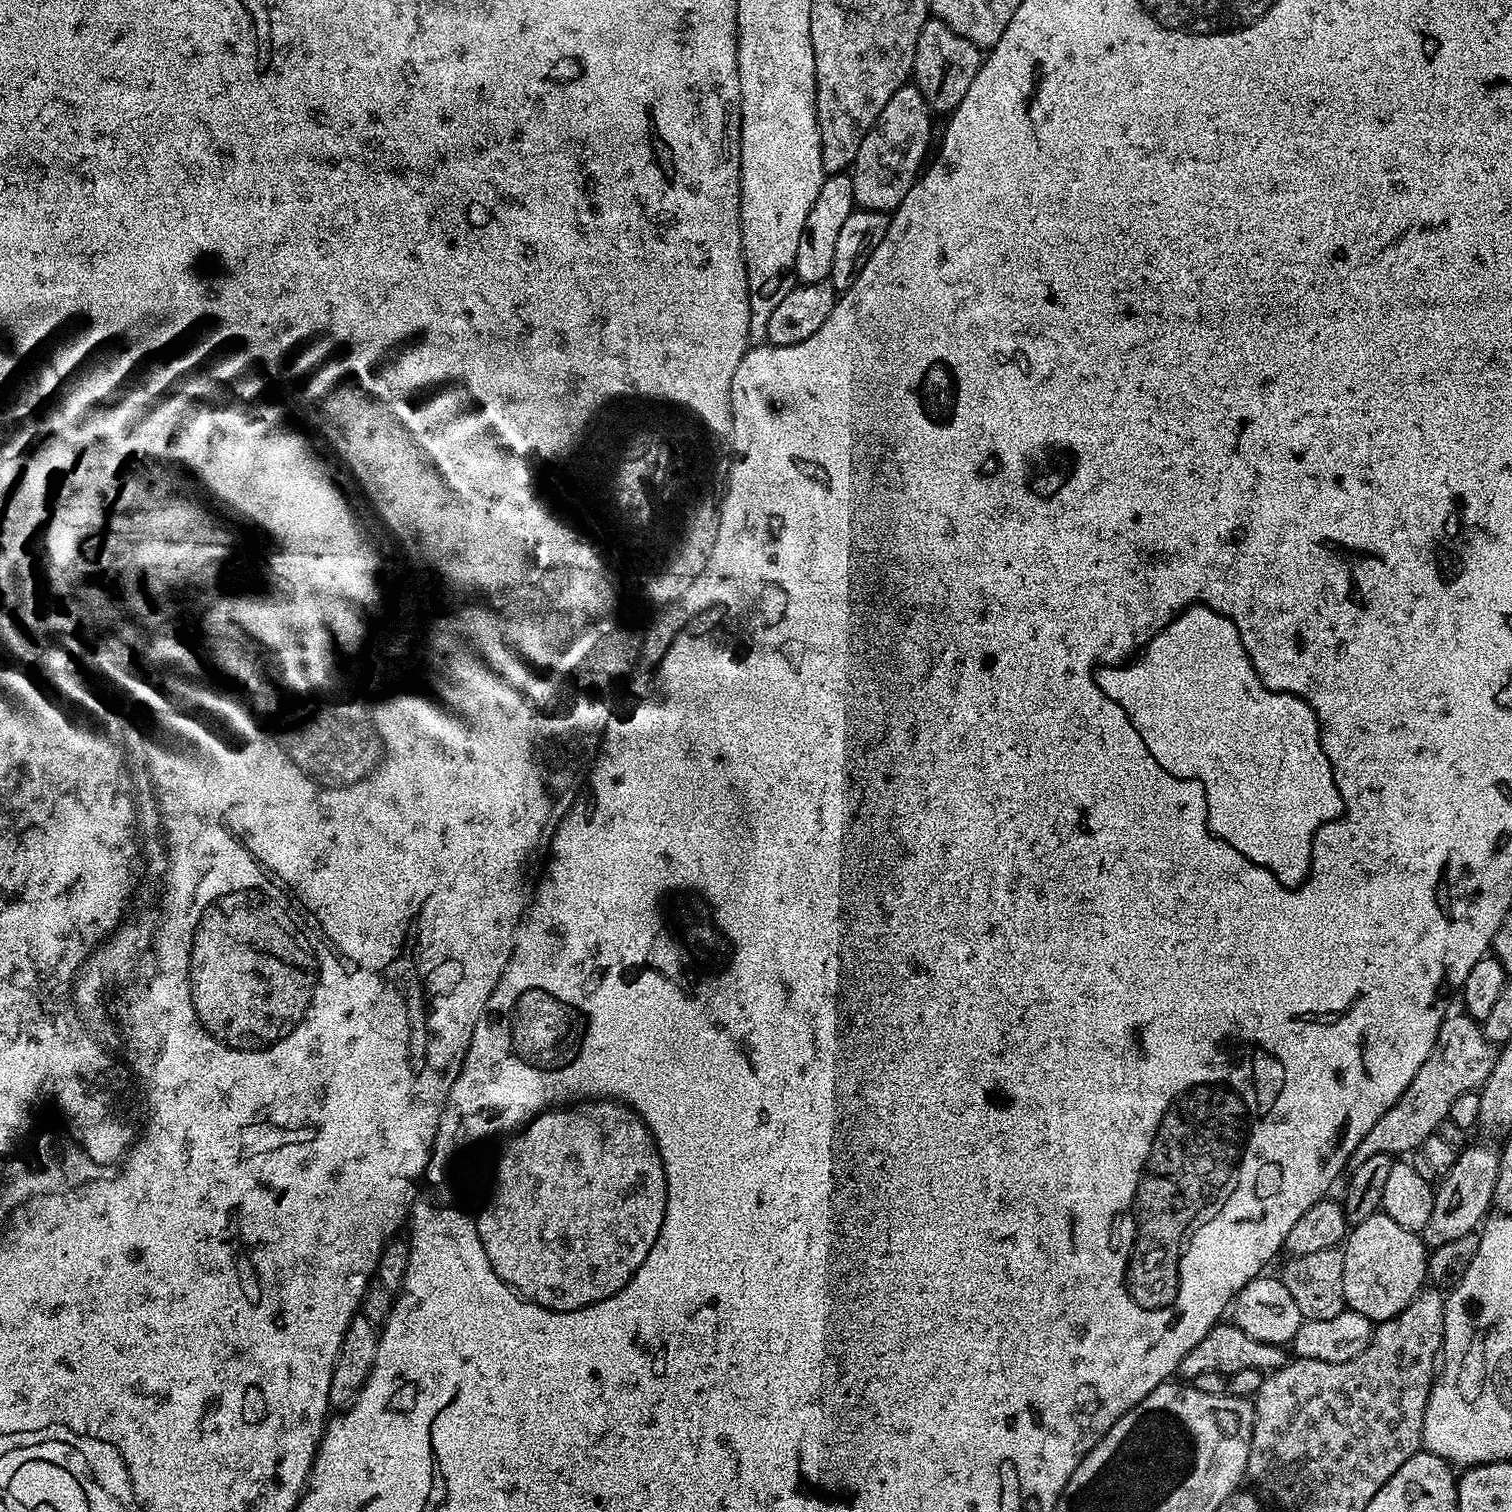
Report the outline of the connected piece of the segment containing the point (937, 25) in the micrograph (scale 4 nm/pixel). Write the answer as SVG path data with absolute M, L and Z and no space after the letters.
M929 18L920 28L918 46L914 50L914 66L911 79L916 89L926 98L929 109L933 113L950 114L966 98L966 90L970 90L970 82L978 74L982 63L981 49L976 48L962 34L954 34L946 22Z

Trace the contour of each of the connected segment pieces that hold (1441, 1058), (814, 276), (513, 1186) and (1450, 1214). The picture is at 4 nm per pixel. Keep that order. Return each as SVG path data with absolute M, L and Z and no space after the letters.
M1449 1015L1441 1023L1438 1038L1430 1050L1430 1058L1422 1062L1418 1074L1414 1074L1410 1086L1406 1086L1400 1096L1400 1101L1390 1106L1390 1110L1386 1110L1386 1114L1374 1122L1374 1130L1370 1130L1370 1134L1358 1142L1358 1150L1354 1150L1351 1159L1353 1165L1366 1162L1366 1158L1374 1158L1376 1154L1396 1158L1399 1152L1416 1152L1426 1142L1426 1138L1439 1129L1441 1122L1448 1119L1454 1098L1483 1088L1497 1053L1484 1037L1483 1027L1471 1016L1459 1015Z
M848 172L825 175L822 186L818 190L818 198L814 206L810 206L810 214L802 230L802 238L798 238L795 274L799 283L823 284L831 277L834 266L834 246L838 242L838 234L846 218L850 218L850 214L856 207L854 182L851 175Z
M603 1098L597 1099L595 1102L576 1102L571 1105L572 1112L564 1112L568 1110L549 1110L540 1113L539 1116L528 1121L515 1134L509 1135L512 1141L512 1152L499 1153L500 1161L496 1164L496 1185L492 1188L492 1197L484 1204L484 1209L479 1209L476 1216L476 1229L478 1230L478 1238L482 1242L482 1250L486 1250L486 1258L490 1258L490 1266L494 1266L494 1270L498 1274L498 1278L502 1278L504 1283L512 1289L513 1292L519 1294L523 1299L549 1308L551 1312L577 1312L580 1308L591 1308L593 1304L601 1303L603 1300L610 1299L612 1295L623 1293L624 1287L631 1282L636 1276L636 1272L644 1265L646 1258L650 1254L650 1250L654 1246L654 1242L658 1238L658 1234L662 1230L662 1222L666 1214L666 1202L668 1201L668 1187L666 1186L666 1174L664 1169L666 1167L665 1157L660 1155L660 1151L656 1149L656 1144L652 1140L652 1135L648 1133L648 1128L645 1126L643 1120L632 1111L626 1104L621 1104L615 1100L606 1100Z
M1469 1143L1467 1147L1457 1155L1454 1170L1450 1170L1450 1174L1443 1177L1435 1189L1434 1210L1430 1210L1430 1222L1426 1222L1422 1233L1422 1239L1429 1249L1446 1246L1448 1242L1454 1242L1454 1238L1462 1238L1462 1234L1476 1232L1477 1229L1485 1223L1486 1217L1493 1207L1494 1182L1498 1178L1499 1165L1499 1151L1497 1151L1495 1147L1492 1149L1488 1144Z

